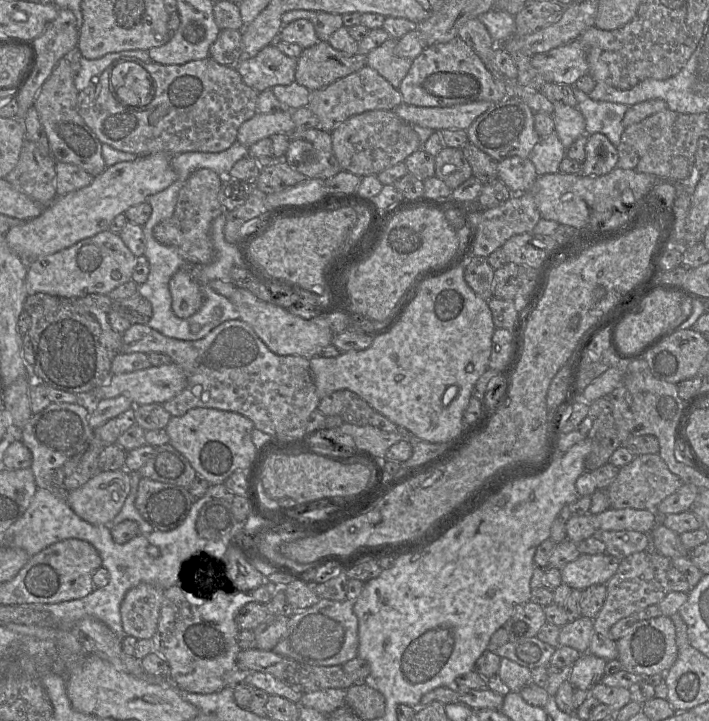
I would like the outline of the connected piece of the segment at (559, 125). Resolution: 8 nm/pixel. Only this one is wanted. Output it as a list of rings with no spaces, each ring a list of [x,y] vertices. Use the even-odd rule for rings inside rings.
[[[559,101],[553,102],[553,106],[554,132],[567,150],[576,139],[586,135],[585,118],[577,107],[571,107]]]

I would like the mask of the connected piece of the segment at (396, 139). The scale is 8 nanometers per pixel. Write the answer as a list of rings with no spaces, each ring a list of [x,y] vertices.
[[[371,110],[354,115],[331,132],[332,150],[341,167],[341,171],[347,171],[359,177],[377,175],[380,172],[404,162],[413,152],[421,148],[421,142],[413,126],[400,117],[393,110]]]

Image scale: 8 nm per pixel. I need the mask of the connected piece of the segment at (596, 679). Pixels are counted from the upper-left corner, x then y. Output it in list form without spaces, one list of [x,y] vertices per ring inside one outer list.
[[[588,652],[582,653],[571,667],[569,683],[575,689],[590,690],[601,681],[606,660]]]

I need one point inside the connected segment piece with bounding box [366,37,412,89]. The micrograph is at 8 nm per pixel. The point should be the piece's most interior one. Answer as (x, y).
(382, 59)

